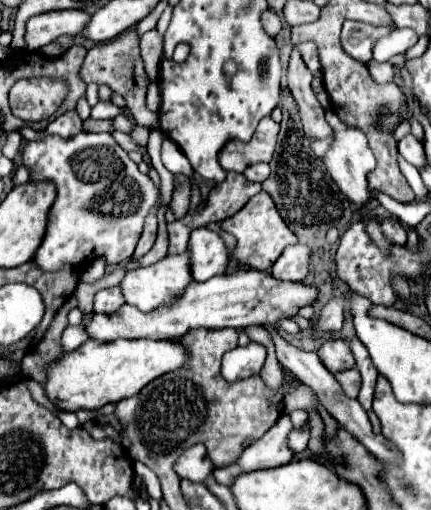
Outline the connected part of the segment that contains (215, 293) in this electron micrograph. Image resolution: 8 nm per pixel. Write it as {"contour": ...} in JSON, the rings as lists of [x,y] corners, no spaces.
{"contour":[[[240,268],[232,274],[214,276],[206,282],[190,284],[172,304],[164,304],[156,310],[142,312],[136,306],[124,304],[118,312],[110,316],[94,314],[90,320],[88,334],[94,340],[112,342],[118,338],[152,338],[152,340],[174,340],[182,338],[194,328],[234,328],[244,330],[250,326],[272,326],[278,328],[282,318],[292,318],[304,306],[314,306],[318,302],[318,288],[304,282],[282,282],[270,272]]]}

